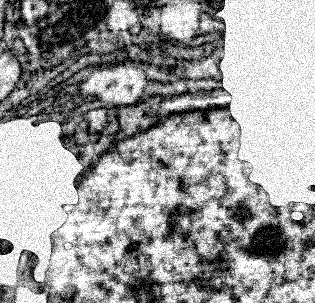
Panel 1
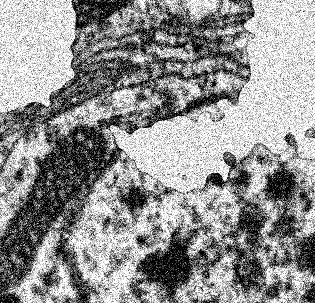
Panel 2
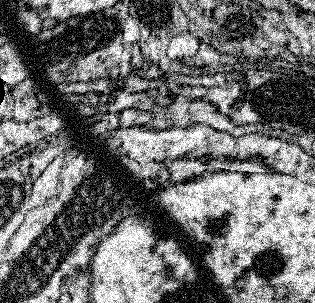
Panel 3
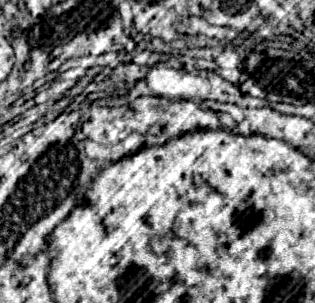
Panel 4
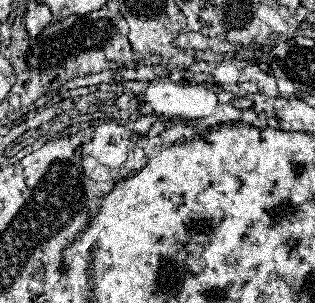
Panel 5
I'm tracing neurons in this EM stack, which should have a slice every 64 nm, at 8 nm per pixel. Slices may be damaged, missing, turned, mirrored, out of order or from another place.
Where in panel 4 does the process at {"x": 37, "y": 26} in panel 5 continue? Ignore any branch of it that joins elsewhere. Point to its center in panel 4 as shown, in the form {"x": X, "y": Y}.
{"x": 39, "y": 1}

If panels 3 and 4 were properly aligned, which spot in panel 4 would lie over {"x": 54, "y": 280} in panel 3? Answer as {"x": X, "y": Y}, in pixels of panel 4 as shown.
{"x": 2, "y": 270}

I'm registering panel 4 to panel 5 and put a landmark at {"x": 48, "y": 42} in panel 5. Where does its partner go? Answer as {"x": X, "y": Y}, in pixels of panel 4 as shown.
{"x": 49, "y": 21}

